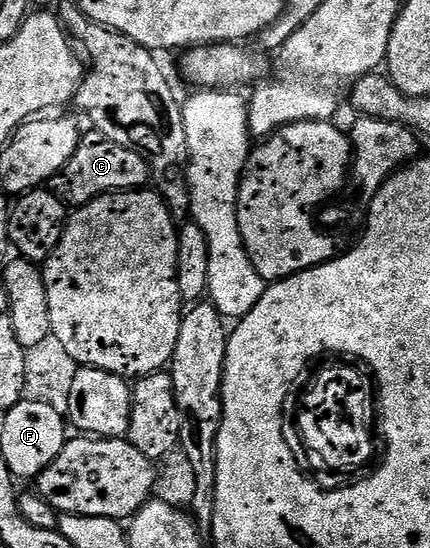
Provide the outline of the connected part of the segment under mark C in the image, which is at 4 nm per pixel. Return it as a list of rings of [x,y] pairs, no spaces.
[[[89,131],[77,144],[75,155],[71,155],[68,163],[57,172],[51,188],[66,206],[80,207],[97,197],[104,197],[106,193],[144,190],[150,181],[149,165],[135,151],[119,143],[111,143],[96,131]]]

